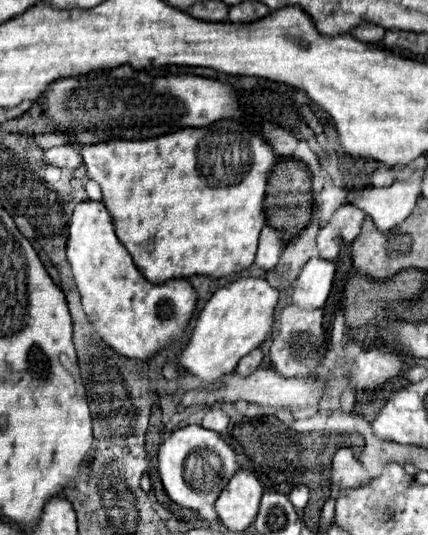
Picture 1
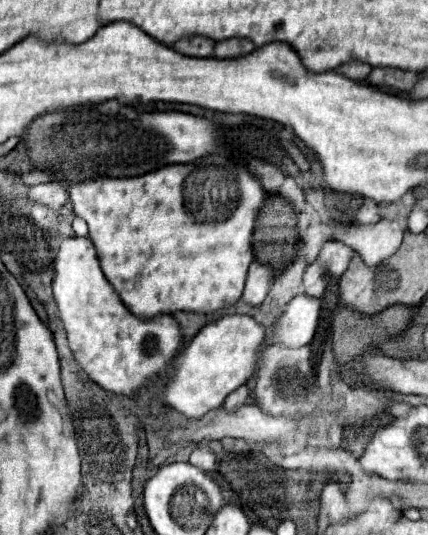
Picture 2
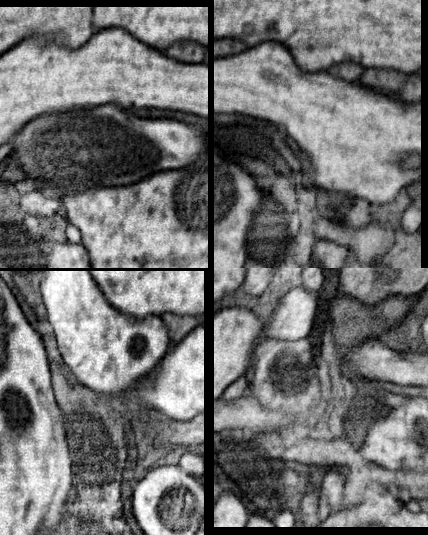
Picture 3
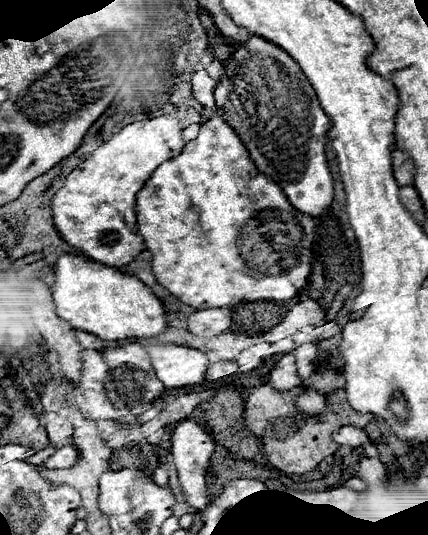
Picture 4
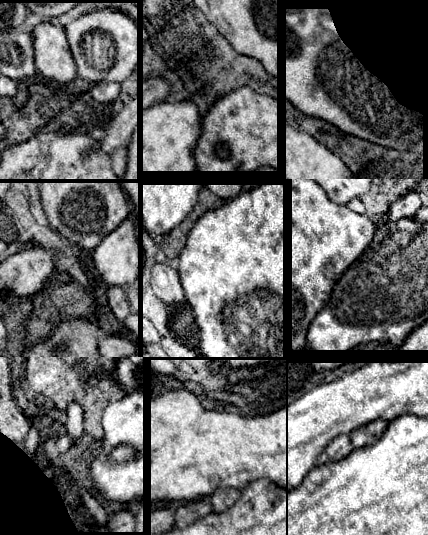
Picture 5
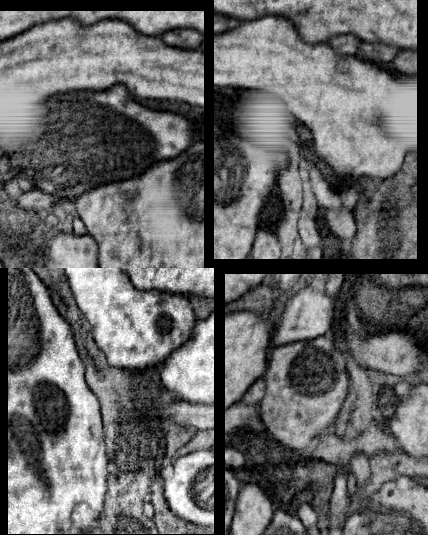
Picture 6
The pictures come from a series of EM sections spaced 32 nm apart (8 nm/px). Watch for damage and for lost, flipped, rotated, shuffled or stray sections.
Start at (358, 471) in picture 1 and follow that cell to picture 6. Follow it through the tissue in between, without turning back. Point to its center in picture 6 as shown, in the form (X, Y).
(358, 464)

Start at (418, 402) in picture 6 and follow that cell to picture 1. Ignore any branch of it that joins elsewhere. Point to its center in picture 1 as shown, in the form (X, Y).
(410, 418)

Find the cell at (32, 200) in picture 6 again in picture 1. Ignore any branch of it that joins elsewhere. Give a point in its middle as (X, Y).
(67, 157)

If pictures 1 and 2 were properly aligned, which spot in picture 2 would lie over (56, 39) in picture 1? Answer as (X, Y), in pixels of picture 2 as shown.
(43, 76)

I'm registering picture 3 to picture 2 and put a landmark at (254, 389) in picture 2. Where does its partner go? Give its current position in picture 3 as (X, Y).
(253, 381)

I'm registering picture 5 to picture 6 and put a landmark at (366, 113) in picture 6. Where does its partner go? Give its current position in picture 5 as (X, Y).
(169, 453)

